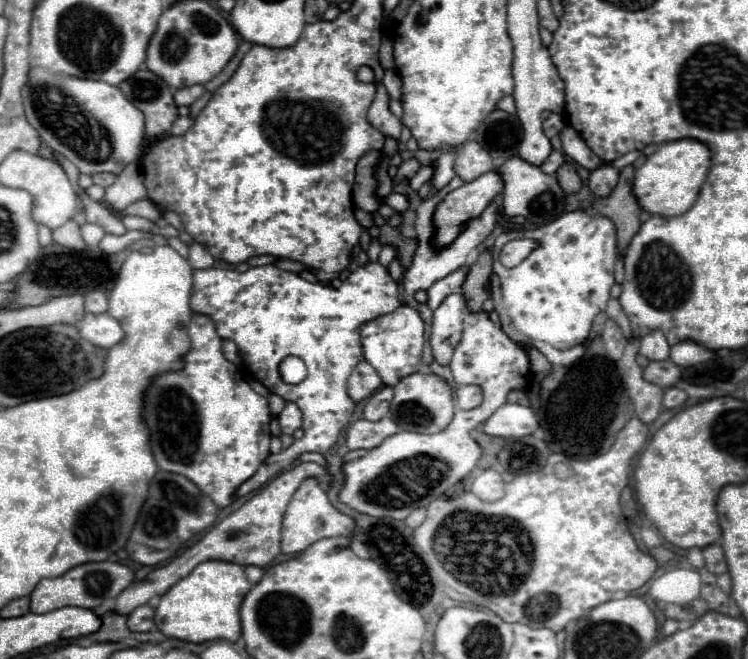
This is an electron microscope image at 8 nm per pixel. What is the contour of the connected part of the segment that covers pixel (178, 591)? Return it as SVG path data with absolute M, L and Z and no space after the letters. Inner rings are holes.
M203 561L187 577L175 583L155 609L155 625L167 637L203 643L203 641L237 641L241 635L239 607L251 583L245 577L245 567L229 561Z

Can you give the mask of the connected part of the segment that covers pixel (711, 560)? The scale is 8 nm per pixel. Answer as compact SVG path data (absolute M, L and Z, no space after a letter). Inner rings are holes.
M713 543L709 547L703 549L703 557L705 557L705 567L715 573L715 575L721 575L721 573L727 573L727 563L725 563L725 555L723 555L723 549L719 543Z

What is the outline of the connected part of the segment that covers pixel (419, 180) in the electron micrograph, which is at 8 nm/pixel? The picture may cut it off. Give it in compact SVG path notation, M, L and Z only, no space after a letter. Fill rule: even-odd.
M423 165L423 167L411 177L409 185L411 185L415 191L419 191L419 187L421 187L423 183L431 181L431 177L433 177L433 165Z

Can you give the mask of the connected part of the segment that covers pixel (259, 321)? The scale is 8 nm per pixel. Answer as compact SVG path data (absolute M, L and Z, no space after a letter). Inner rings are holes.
M381 263L359 267L339 287L309 283L275 265L251 267L243 273L217 267L193 273L191 309L207 315L221 339L235 341L243 363L257 381L271 393L295 403L303 413L305 437L297 439L289 449L269 455L257 473L237 487L235 497L263 487L271 477L289 469L303 451L325 453L337 441L355 411L355 401L347 395L347 377L363 359L359 329L363 323L395 311L399 305L399 287ZM291 355L307 365L307 377L297 385L285 383L279 373L281 361Z

